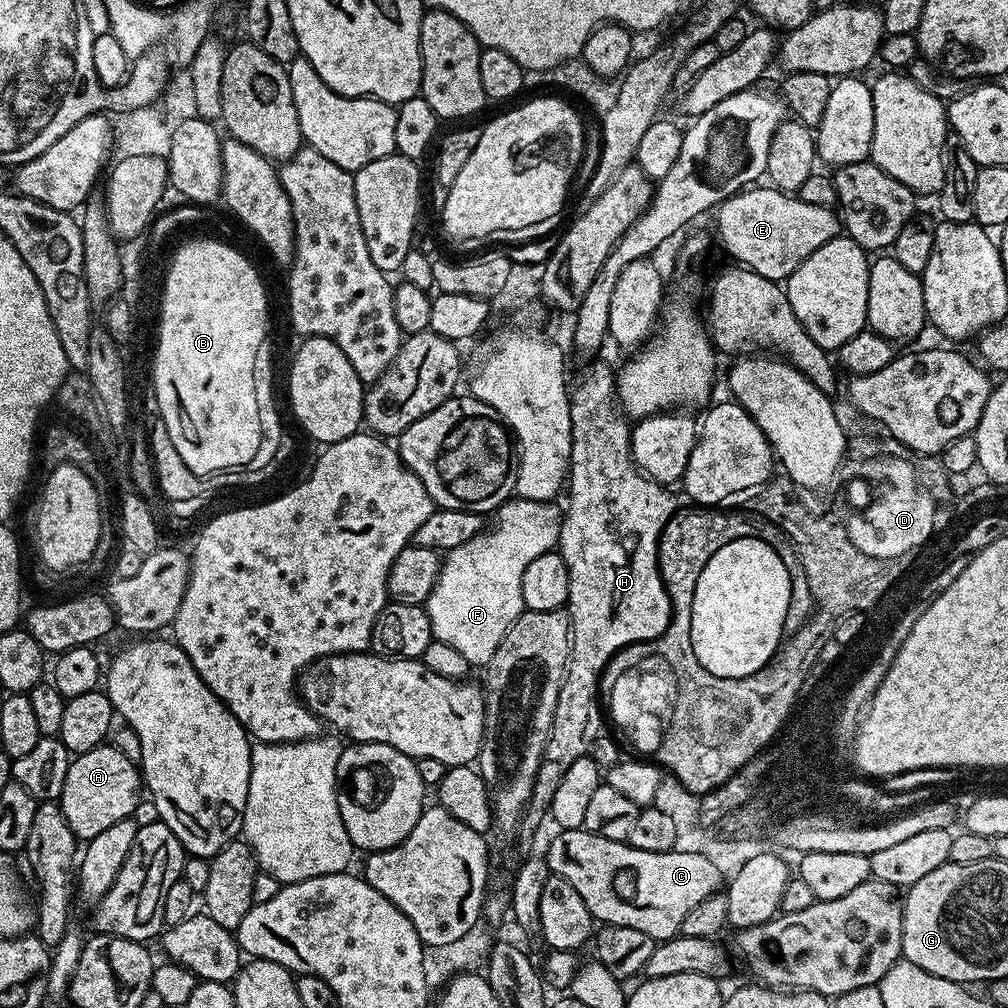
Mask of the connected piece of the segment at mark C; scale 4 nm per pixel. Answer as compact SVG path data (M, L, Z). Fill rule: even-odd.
M566 828L555 834L546 851L549 869L578 890L593 921L601 925L630 926L657 942L669 940L679 933L682 918L698 902L721 891L720 872L703 854L634 849L627 842L602 838L583 828Z

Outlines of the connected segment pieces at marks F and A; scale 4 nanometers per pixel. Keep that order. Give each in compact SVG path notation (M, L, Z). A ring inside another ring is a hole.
M509 498L496 509L496 521L493 522L492 529L490 524L487 530L481 530L474 538L450 549L443 557L440 577L426 601L432 635L435 639L446 642L446 646L454 646L454 650L463 654L469 665L488 665L490 658L494 658L494 650L498 650L506 630L510 630L512 623L525 611L522 574L526 574L526 566L530 566L530 562L538 558L538 554L551 552L559 545L564 517L561 505L558 505L559 503L551 500Z
M105 742L94 750L79 753L66 770L66 786L62 786L58 803L64 821L80 842L94 839L102 830L114 826L114 822L129 819L140 800L140 792L142 796L142 773L137 761L110 745Z

